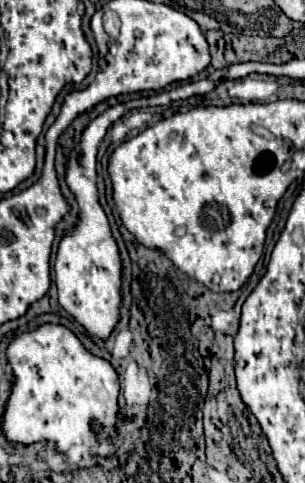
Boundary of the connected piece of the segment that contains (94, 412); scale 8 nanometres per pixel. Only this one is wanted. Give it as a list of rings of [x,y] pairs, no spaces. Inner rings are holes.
[[[41,325],[39,329],[19,335],[11,341],[7,349],[9,365],[13,367],[13,373],[17,377],[13,395],[9,399],[7,411],[5,411],[5,437],[13,443],[35,443],[35,441],[55,441],[61,451],[67,451],[71,445],[89,445],[93,455],[111,455],[115,453],[115,447],[111,445],[111,437],[115,435],[117,427],[117,395],[119,395],[119,381],[113,367],[93,357],[81,341],[61,325]],[[91,421],[99,421],[101,429],[91,433]]]

